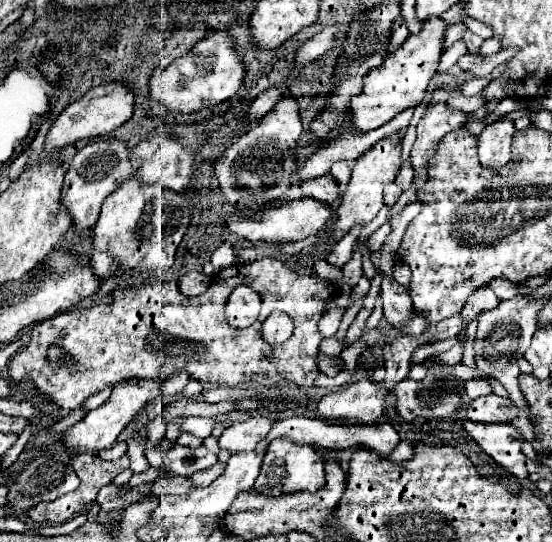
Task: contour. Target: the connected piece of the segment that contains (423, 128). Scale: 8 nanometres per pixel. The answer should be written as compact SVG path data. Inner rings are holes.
M432 98L430 112L424 114L416 126L416 142L412 146L412 166L414 166L414 184L416 188L422 188L426 176L428 158L434 154L436 142L442 140L444 134L458 130L468 118L464 112L454 112L444 106L444 98Z

